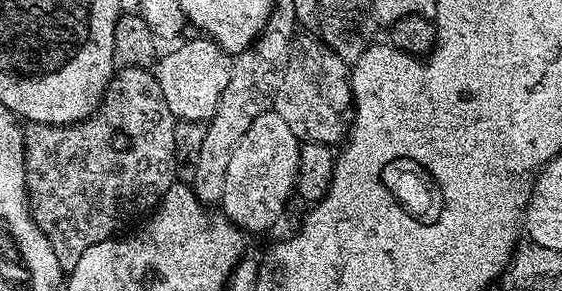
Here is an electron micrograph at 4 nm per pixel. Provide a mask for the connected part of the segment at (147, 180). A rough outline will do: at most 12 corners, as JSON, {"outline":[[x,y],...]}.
{"outline":[[150,69],[23,131],[27,204],[70,272],[175,175]]}

